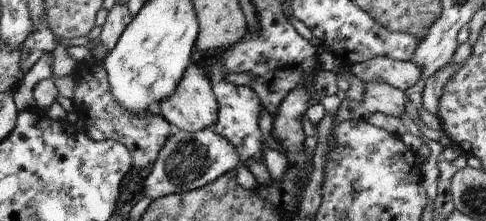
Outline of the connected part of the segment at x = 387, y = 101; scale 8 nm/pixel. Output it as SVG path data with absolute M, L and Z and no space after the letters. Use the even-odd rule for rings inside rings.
M368 82L364 109L368 113L382 112L398 118L405 113L406 101L409 100L404 92L384 82Z

